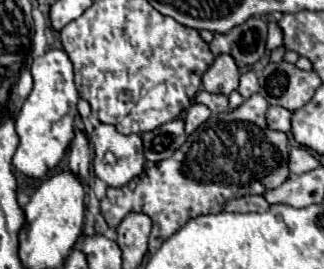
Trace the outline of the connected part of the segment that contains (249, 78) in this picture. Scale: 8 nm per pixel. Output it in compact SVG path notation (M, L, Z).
M252 71L240 75L240 87L238 87L238 93L240 93L244 99L248 99L248 97L254 95L254 93L258 93L258 79L256 79L256 75L254 75Z

